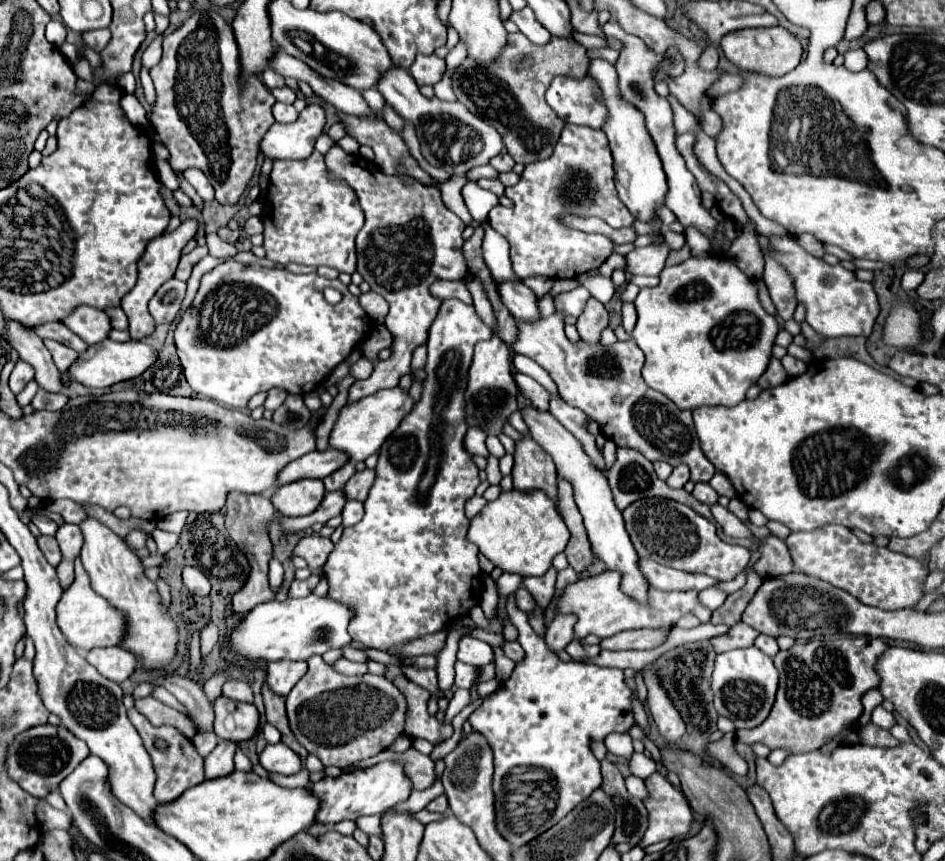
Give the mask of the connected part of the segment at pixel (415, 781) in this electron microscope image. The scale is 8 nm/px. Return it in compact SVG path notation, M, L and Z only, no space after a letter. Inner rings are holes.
M414 747L408 749L406 753L390 753L382 751L378 755L369 759L361 760L355 764L343 768L344 773L353 772L356 769L366 768L382 761L402 761L406 775L410 777L414 789L428 789L436 781L436 771L434 771L434 761L428 755L422 755Z

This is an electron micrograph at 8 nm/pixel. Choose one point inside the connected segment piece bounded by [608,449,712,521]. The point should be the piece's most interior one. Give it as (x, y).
(631, 477)

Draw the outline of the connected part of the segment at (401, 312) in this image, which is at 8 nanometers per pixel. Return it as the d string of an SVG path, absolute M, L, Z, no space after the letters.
M338 145L332 147L326 153L326 167L330 175L336 175L340 181L350 185L360 201L360 207L366 215L366 223L360 229L356 237L356 249L358 249L358 273L364 277L364 281L382 295L390 303L390 313L386 315L386 329L394 335L394 347L392 347L392 357L386 361L378 361L374 373L364 379L356 381L350 391L348 391L348 403L356 403L362 397L374 395L382 387L394 387L398 385L398 379L402 373L410 373L410 361L412 361L412 351L426 343L428 337L428 327L432 325L434 317L438 315L440 309L440 299L432 297L428 287L438 281L438 279L460 279L460 275L466 275L466 263L462 257L462 231L464 223L442 203L440 191L428 185L420 185L418 181L414 183L404 183L398 175L388 177L384 175L376 165L366 165L366 161L358 155L350 155L342 151Z

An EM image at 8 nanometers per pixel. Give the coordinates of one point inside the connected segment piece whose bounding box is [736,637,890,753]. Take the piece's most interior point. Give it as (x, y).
(821, 682)

